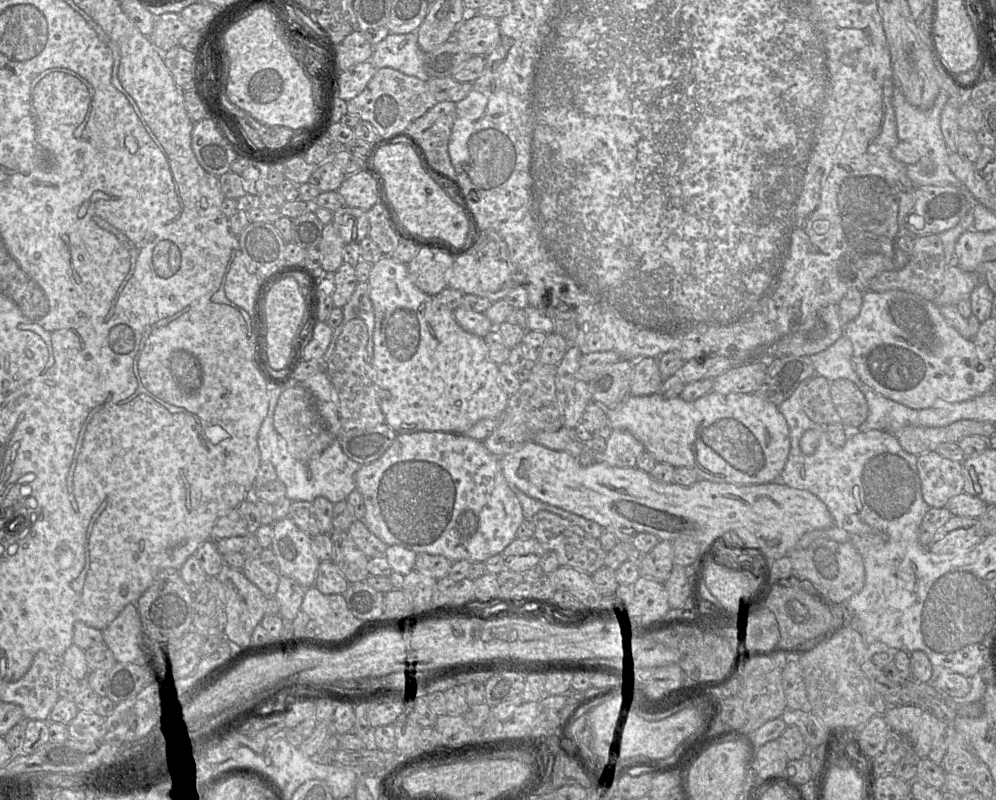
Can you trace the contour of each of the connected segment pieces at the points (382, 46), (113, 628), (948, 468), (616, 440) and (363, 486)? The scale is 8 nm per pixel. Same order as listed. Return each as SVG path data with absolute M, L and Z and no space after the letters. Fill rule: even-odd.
M417 33L389 34L377 45L374 46L370 61L376 68L392 68L401 73L427 81L429 76L425 71L425 56L419 45Z
M135 603L127 604L120 614L102 630L103 643L111 650L117 663L136 662L144 632Z
M936 451L917 457L922 496L930 508L945 507L952 497L964 492L962 462L944 458Z
M613 429L606 440L603 452L595 452L595 462L605 462L613 467L636 467L636 460L645 450L644 445L629 431Z
M418 431L412 433L398 433L392 445L374 462L360 466L355 474L356 489L361 493L365 514L361 519L366 527L387 546L400 545L418 553L441 555L451 562L467 560L469 562L485 562L491 556L501 554L515 539L517 529L524 520L524 514L513 487L506 481L500 464L500 457L489 452L482 441L465 436L464 434L442 431Z

